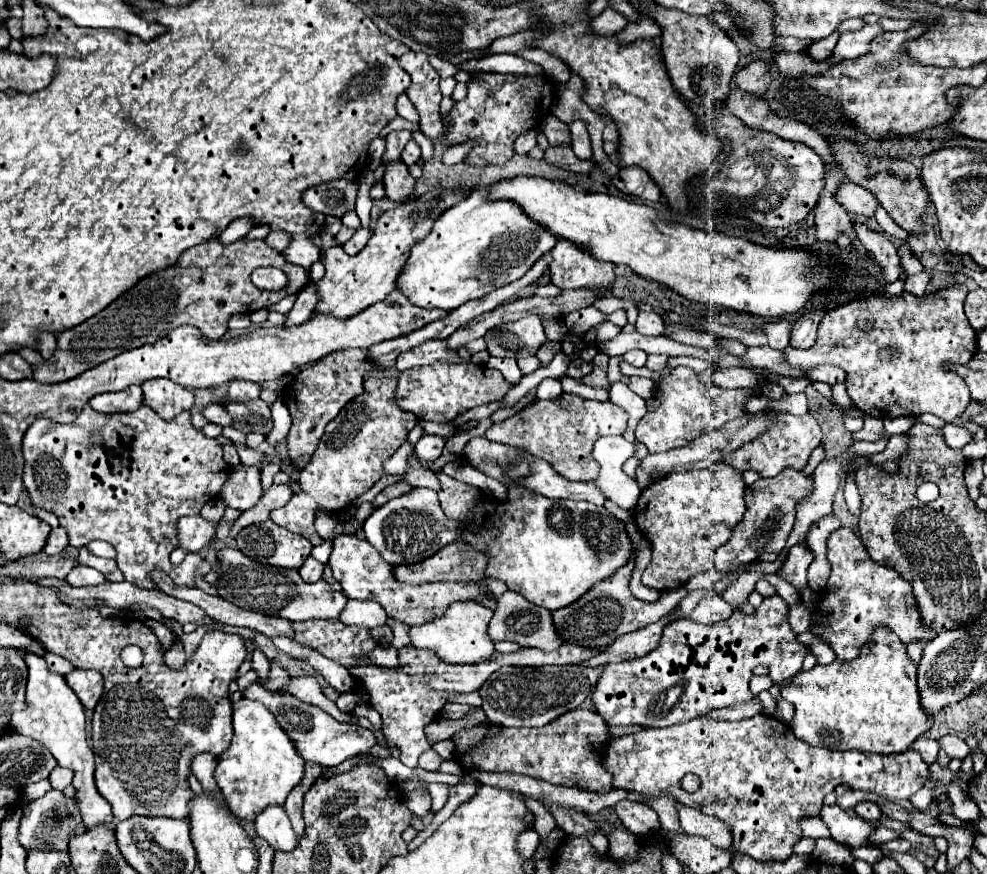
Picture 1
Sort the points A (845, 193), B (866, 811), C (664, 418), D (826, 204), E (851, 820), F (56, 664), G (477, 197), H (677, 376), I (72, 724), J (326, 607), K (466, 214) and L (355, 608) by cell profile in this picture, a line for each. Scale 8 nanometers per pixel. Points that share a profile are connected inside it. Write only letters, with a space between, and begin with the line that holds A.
A
B
C H
D
E
F
G K
I
J
L

